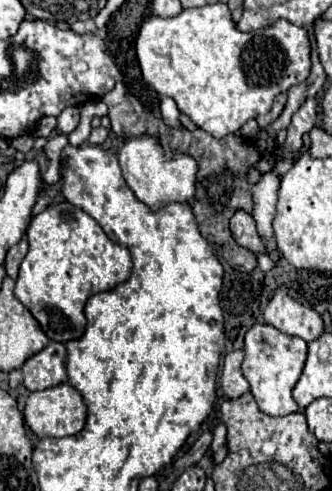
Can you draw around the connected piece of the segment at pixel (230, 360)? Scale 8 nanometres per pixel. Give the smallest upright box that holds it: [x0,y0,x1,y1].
[220,350,250,398]

